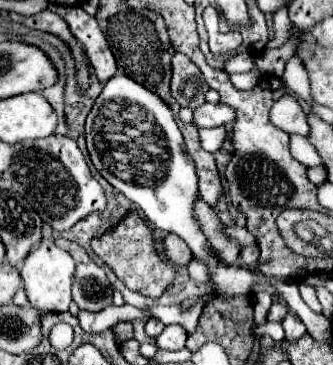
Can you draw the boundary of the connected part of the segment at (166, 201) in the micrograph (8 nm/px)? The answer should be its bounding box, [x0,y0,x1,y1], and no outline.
[87,74,261,296]

